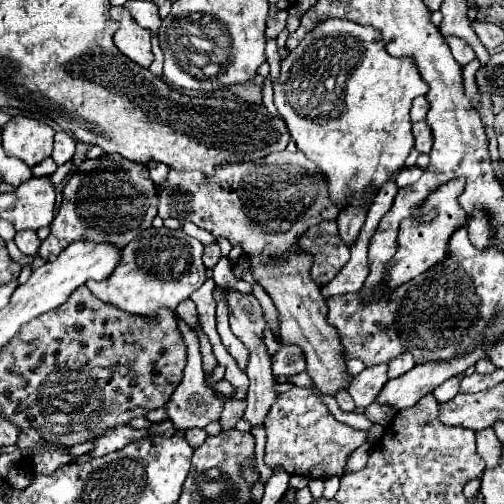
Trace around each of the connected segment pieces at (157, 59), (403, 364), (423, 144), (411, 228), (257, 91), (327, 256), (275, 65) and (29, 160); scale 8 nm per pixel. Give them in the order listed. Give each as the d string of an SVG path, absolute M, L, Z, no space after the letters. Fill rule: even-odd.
M158 37L151 38L152 51L154 51L154 63L150 65L150 71L160 77L162 75L162 49L158 45Z
M402 353L402 355L394 357L394 359L390 359L390 363L388 363L388 379L394 379L394 377L404 375L404 373L410 371L414 365L416 365L416 363L414 363L414 359L412 359L410 353Z
M426 121L414 123L414 125L412 125L412 133L414 133L414 139L416 139L416 143L414 143L416 151L420 151L420 153L430 153L430 149L432 149L432 133L430 133L430 129L426 127Z
M460 177L442 184L434 191L434 195L432 193L428 195L428 199L422 205L422 213L428 213L434 207L438 209L438 215L428 225L420 225L416 221L416 215L420 215L420 213L414 213L412 219L402 221L402 225L400 225L400 237L398 237L398 251L390 259L388 271L386 271L386 279L384 279L388 287L398 287L402 283L408 283L410 279L414 279L416 275L424 273L428 267L440 263L446 257L446 245L448 245L448 239L450 239L452 231L458 229L460 225L464 225L466 217L468 217L462 211L462 207L458 205L458 201L456 201L456 197L462 193L464 186L465 179Z
M256 75L252 83L248 81L248 83L234 85L234 87L230 87L230 91L236 93L238 97L242 97L242 99L248 101L248 103L258 103L258 105L262 105L262 87L264 87L264 77L262 77L262 75Z
M324 221L298 237L296 253L312 257L312 275L318 285L330 283L350 259L350 249L338 235L336 221Z
M272 38L266 43L265 48L267 63L270 65L270 79L271 83L274 84L280 74L280 63L281 56L279 54L276 38Z
M16 115L2 127L2 141L6 155L16 157L32 167L34 163L50 157L54 129L44 121Z

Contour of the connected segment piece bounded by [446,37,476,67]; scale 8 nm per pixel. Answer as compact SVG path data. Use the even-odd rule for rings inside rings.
M448 37L448 41L446 41L448 45L450 45L450 49L452 49L452 55L454 55L454 59L464 67L466 63L470 63L476 55L474 55L474 51L468 47L468 45L464 45L462 43L462 39L456 39L456 37Z

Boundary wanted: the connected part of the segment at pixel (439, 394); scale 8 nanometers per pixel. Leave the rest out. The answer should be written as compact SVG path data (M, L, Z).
M450 377L446 383L438 385L438 389L434 389L434 397L440 403L446 403L446 401L450 401L458 393L458 385L460 385L460 379L458 377Z

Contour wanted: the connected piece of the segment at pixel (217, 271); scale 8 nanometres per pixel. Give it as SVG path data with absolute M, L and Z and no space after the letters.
M222 257L212 267L212 277L220 289L238 289L244 293L252 293L252 285L246 281L238 281L230 271L230 257Z

